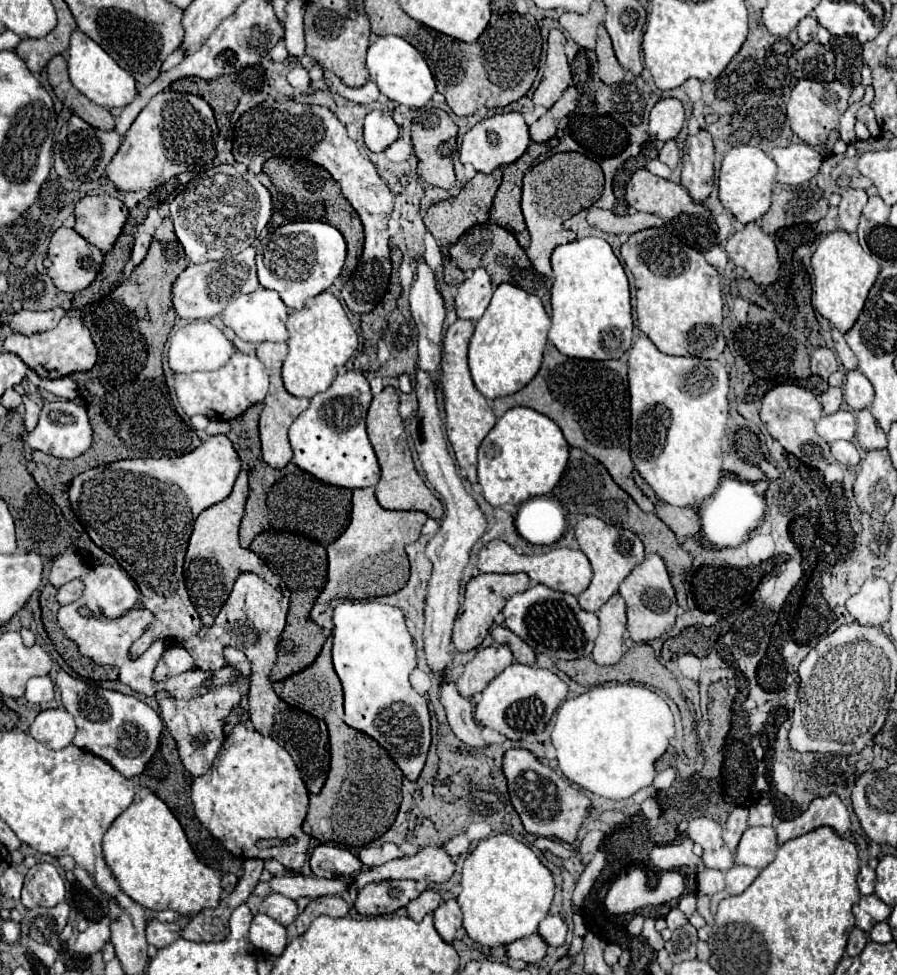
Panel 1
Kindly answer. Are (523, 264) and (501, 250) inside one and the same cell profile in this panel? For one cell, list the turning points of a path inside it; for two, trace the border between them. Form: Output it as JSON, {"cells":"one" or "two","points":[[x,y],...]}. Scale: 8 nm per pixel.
{"cells":"one","points":[[507,248]]}

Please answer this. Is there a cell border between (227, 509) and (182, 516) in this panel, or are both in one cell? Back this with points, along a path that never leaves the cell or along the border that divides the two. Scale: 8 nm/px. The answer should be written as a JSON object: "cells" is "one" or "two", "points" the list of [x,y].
{"cells":"two","points":[[189,596],[184,582],[184,560],[193,525],[197,517],[205,509],[229,497],[238,474],[243,469]]}

